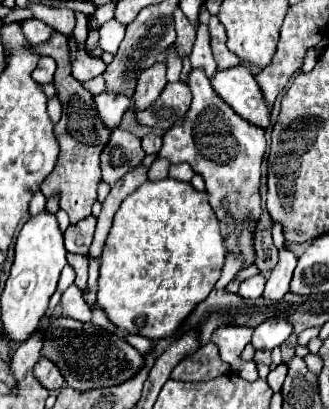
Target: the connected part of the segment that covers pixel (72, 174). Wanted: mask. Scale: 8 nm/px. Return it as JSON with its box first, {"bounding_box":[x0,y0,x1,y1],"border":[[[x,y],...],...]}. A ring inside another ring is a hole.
{"bounding_box":[29,31,109,223],"border":[[[53,31],[51,37],[41,45],[29,45],[31,53],[49,55],[56,64],[53,84],[57,91],[57,97],[63,105],[63,115],[59,123],[55,125],[55,137],[59,141],[59,159],[55,169],[45,177],[41,183],[41,191],[45,197],[59,195],[61,209],[67,211],[71,223],[77,223],[91,215],[91,207],[97,201],[97,183],[101,181],[101,169],[99,169],[99,153],[103,151],[103,145],[107,145],[109,129],[103,127],[99,121],[99,115],[93,105],[93,95],[81,87],[77,79],[71,75],[71,63],[69,63],[69,49],[67,49],[67,37],[59,31]]]}

